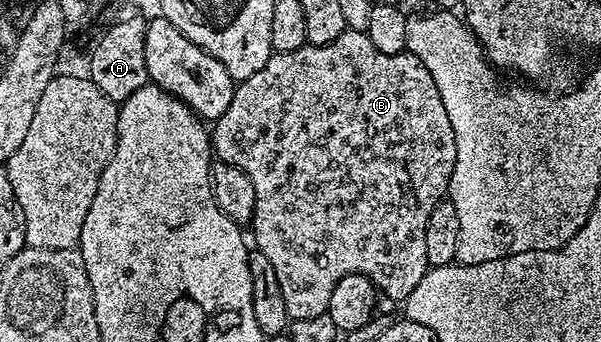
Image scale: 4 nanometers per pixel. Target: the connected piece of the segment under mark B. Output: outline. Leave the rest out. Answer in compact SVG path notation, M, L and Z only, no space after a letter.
M349 30L342 32L336 42L328 42L324 46L307 44L295 52L274 52L264 70L256 70L252 78L241 81L235 87L228 110L213 121L212 152L217 159L244 170L244 174L252 178L252 186L256 190L256 210L252 221L254 240L258 243L255 245L276 269L276 279L280 281L284 306L291 321L329 313L332 290L336 290L336 282L345 276L367 276L381 295L383 292L388 299L398 302L406 301L408 294L416 290L416 282L424 278L426 269L430 267L424 246L424 230L428 226L428 214L432 214L435 206L450 191L452 170L456 166L456 138L452 122L448 122L448 110L444 110L440 90L436 90L436 82L432 82L432 74L428 74L428 66L424 66L424 62L411 52L384 54L372 46L364 32Z

